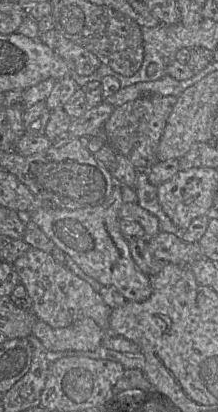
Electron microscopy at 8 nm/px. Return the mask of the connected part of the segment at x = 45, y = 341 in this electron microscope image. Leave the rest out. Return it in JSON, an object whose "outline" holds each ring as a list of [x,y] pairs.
{"outline":[[[89,317],[63,328],[54,328],[38,319],[32,334],[50,351],[94,351],[102,345],[104,330]]]}

